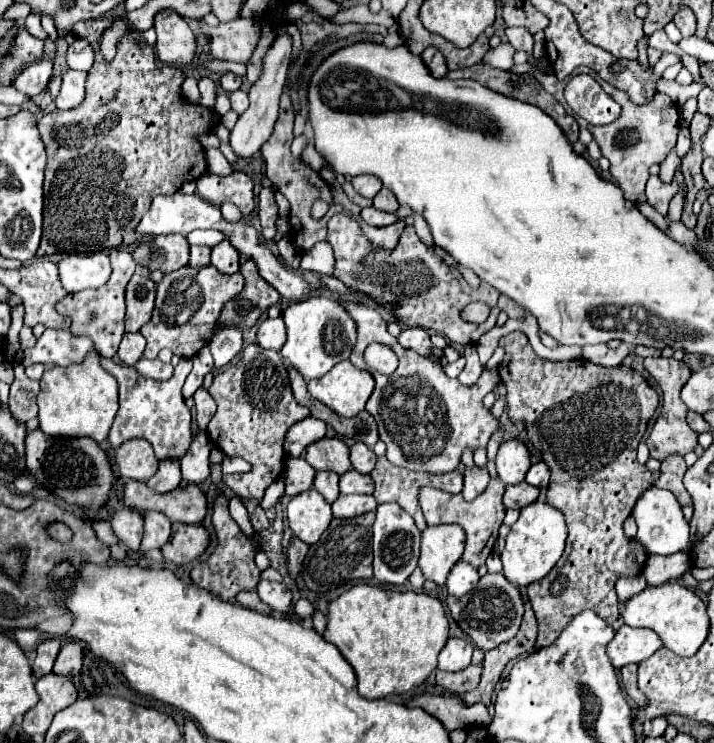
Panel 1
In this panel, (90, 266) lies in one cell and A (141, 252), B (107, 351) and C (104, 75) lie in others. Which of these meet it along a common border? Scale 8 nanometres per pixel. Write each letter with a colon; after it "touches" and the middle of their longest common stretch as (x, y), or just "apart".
A: apart
B: touches (103, 284)
C: touches (87, 253)

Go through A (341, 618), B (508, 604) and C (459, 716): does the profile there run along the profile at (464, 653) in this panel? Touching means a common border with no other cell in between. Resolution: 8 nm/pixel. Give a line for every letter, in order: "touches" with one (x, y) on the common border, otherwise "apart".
A: touches (439, 652)
B: touches (471, 641)
C: apart

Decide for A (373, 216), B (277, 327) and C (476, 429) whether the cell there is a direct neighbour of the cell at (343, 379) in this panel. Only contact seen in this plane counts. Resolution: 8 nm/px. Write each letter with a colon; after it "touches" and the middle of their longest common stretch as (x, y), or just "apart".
A: apart
B: apart
C: touches (373, 377)

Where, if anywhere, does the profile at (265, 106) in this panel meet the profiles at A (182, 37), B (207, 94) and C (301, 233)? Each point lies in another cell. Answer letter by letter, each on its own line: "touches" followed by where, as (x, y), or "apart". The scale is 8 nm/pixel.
A: apart
B: apart
C: touches (274, 123)

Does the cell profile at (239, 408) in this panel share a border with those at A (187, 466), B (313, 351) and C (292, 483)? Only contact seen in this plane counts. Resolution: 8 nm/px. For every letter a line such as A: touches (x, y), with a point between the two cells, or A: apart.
A: touches (208, 437)
B: touches (283, 357)
C: touches (284, 466)

